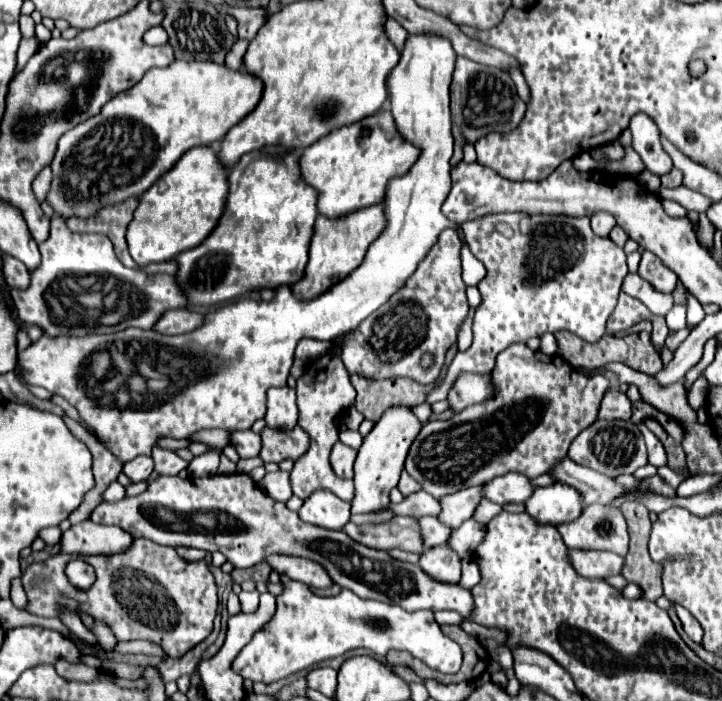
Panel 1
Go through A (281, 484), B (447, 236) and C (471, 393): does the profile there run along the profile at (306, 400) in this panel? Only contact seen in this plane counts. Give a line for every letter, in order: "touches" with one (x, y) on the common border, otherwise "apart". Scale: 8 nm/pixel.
A: touches (289, 484)
B: touches (342, 362)
C: apart

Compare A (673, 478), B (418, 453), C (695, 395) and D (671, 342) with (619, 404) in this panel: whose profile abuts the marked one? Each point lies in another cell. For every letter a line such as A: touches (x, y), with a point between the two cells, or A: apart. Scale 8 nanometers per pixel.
A: apart
B: touches (601, 400)
C: apart
D: apart

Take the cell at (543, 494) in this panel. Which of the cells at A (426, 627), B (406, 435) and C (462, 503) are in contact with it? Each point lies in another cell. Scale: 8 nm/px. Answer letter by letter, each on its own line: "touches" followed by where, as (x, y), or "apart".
A: apart
B: apart
C: apart

